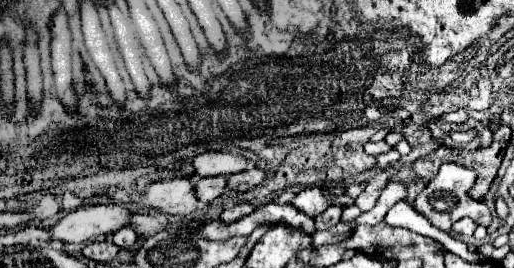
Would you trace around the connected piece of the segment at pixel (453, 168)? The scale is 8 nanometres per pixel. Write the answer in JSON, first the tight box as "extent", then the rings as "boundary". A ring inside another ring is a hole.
{"extent":[414,163,492,231],"boundary":[[[444,163],[438,171],[438,175],[426,185],[426,189],[416,197],[416,203],[414,203],[414,209],[424,215],[434,227],[442,229],[442,231],[448,231],[452,227],[452,223],[456,223],[458,219],[462,217],[470,217],[474,219],[478,225],[482,227],[490,227],[492,223],[492,215],[490,215],[490,209],[484,201],[476,201],[468,195],[470,187],[474,185],[474,179],[476,179],[476,173],[462,167],[462,165],[456,165],[456,163]]]}

